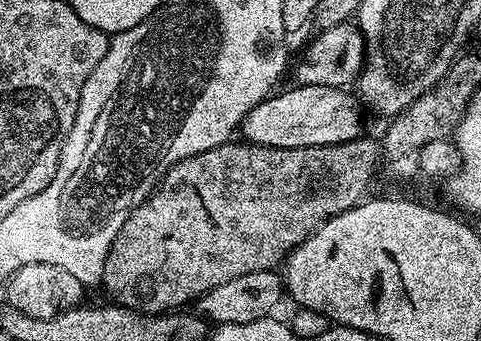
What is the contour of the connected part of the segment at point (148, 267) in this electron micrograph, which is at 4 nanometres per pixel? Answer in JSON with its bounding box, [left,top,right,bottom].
[101,137,380,315]

